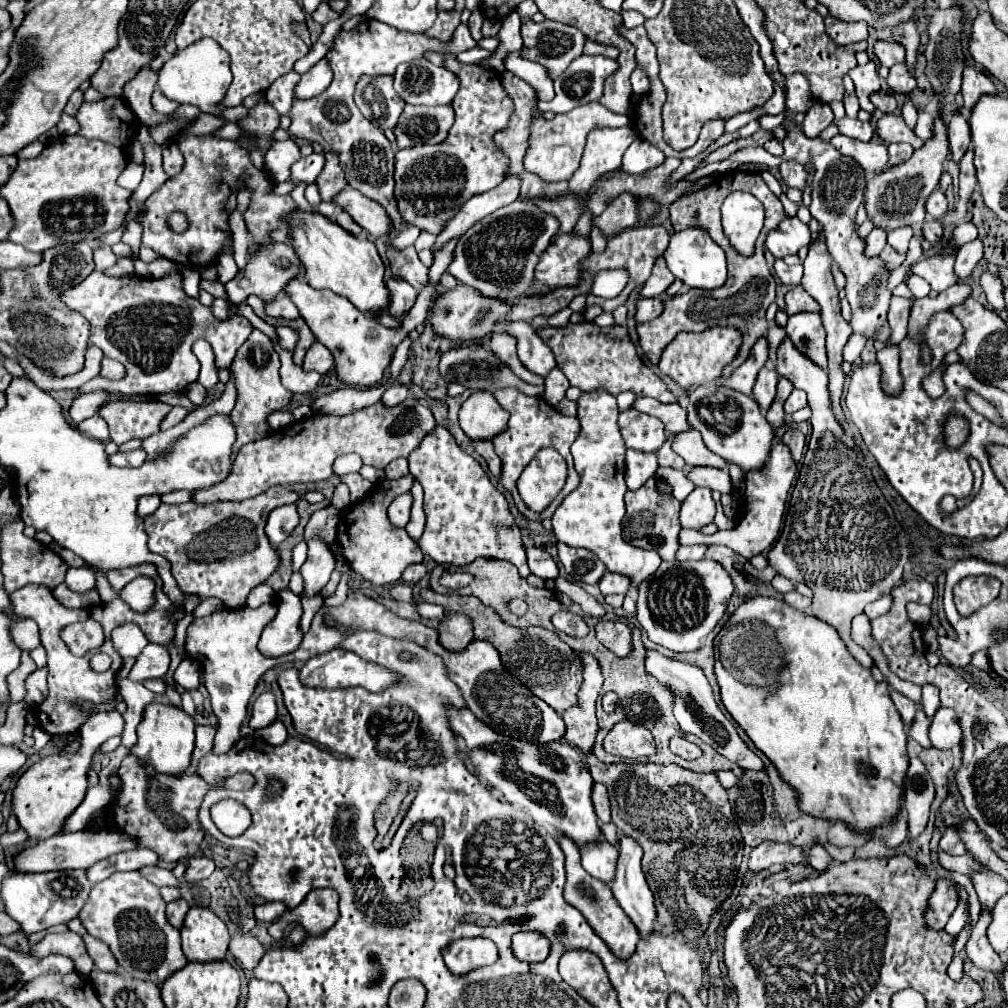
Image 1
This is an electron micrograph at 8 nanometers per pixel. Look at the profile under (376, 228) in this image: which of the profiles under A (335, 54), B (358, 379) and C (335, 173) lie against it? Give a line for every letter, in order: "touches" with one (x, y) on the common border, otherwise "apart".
A: touches (378, 205)
B: apart
C: touches (338, 192)

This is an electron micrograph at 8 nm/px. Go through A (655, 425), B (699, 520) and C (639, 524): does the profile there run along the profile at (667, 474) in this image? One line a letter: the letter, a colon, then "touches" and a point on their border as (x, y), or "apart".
A: apart
B: touches (689, 493)
C: touches (670, 485)

